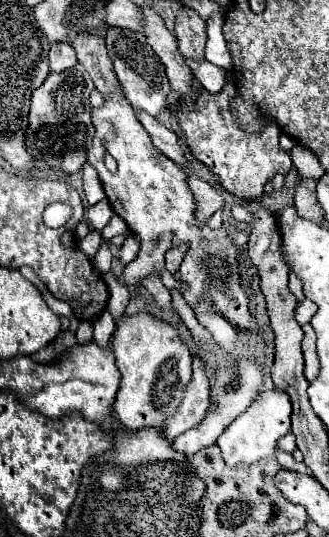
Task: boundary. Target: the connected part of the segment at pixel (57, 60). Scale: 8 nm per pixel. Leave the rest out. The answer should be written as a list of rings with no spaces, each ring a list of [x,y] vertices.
[[[55,43],[49,49],[49,69],[51,73],[63,73],[77,63],[75,49],[69,43]]]

